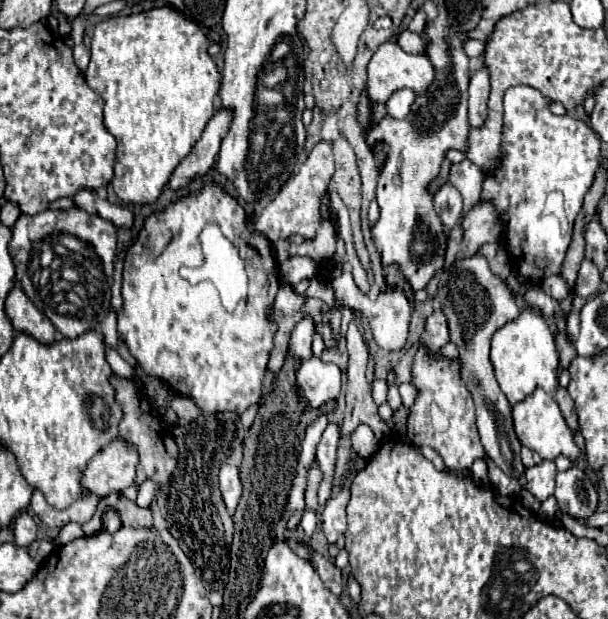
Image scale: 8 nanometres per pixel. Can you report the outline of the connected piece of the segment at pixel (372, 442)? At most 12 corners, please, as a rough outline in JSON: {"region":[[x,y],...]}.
{"region":[[366,424],[352,434],[352,448],[370,458],[380,442]]}

